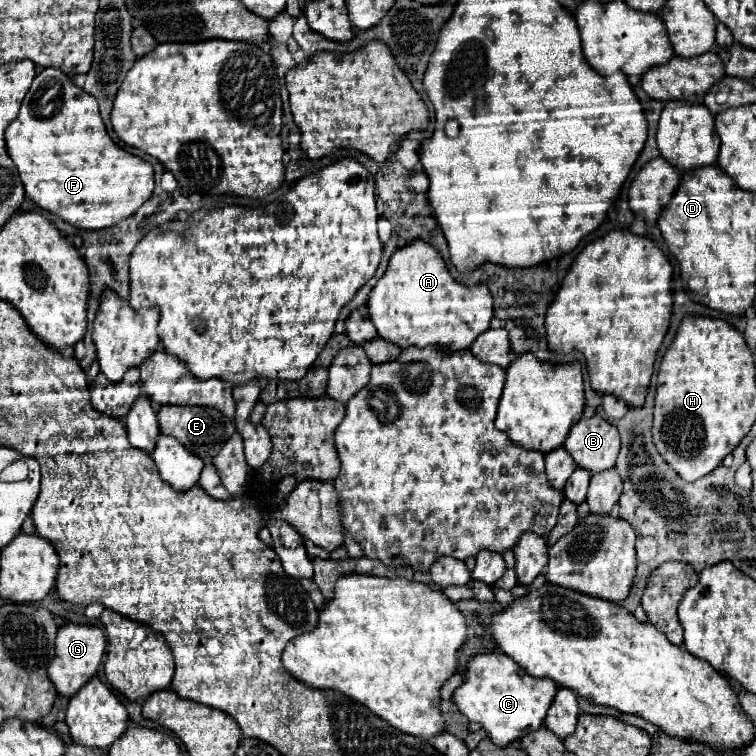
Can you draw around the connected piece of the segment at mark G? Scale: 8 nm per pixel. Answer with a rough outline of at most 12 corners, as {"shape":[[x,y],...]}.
{"shape":[[100,626],[58,628],[46,672],[70,698],[98,672],[106,636]]}

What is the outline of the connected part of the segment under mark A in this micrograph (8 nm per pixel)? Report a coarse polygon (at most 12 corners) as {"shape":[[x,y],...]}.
{"shape":[[416,238],[370,292],[378,336],[464,350],[490,328],[488,286],[456,282]]}

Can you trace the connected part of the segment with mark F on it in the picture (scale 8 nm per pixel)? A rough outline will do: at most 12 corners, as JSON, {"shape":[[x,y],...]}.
{"shape":[[36,74],[6,150],[26,196],[100,230],[154,192],[96,98]]}

